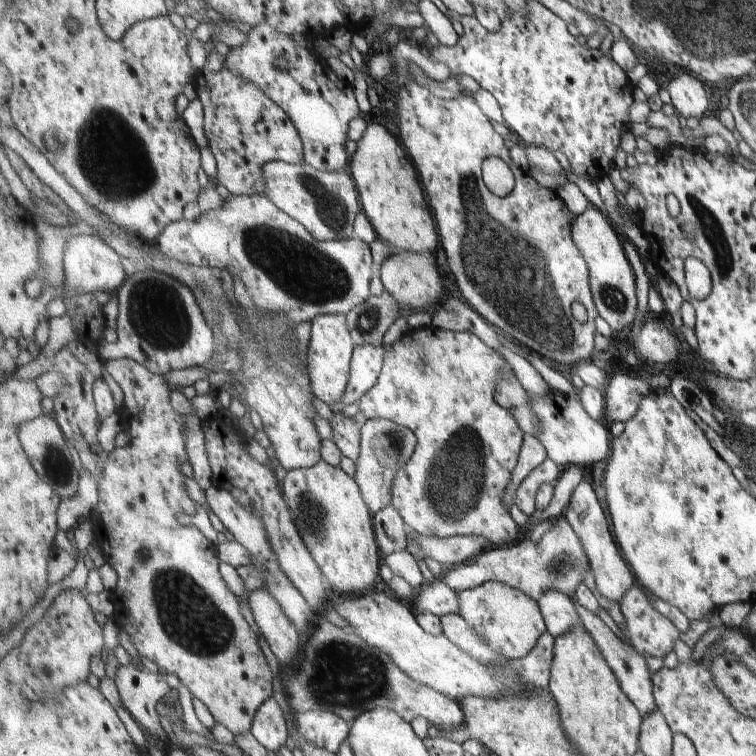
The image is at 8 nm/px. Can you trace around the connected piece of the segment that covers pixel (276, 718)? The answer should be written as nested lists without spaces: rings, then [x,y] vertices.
[[[273,696],[257,712],[251,733],[271,754],[276,753],[281,746],[288,747],[287,720],[285,720],[283,708],[279,706],[279,702]]]

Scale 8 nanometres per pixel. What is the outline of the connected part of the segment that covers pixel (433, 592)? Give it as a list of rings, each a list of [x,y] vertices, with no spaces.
[[[435,578],[431,583],[419,590],[415,596],[416,612],[429,612],[439,618],[447,614],[461,613],[459,594],[441,578]]]

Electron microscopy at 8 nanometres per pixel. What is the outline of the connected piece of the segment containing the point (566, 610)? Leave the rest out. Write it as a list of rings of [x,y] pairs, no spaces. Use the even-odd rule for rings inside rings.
[[[547,592],[539,598],[539,604],[548,632],[555,638],[569,634],[577,626],[584,626],[575,606],[575,599],[563,592]]]

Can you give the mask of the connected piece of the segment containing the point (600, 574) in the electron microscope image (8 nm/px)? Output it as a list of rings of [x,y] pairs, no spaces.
[[[585,480],[577,486],[564,516],[573,524],[577,535],[583,540],[583,545],[589,554],[589,560],[591,560],[592,571],[595,574],[597,590],[601,592],[601,596],[621,604],[634,586],[634,572],[631,572],[629,564],[623,560],[623,556],[619,552],[618,542],[615,542],[614,534],[611,534],[611,528],[609,528],[607,514],[603,512],[599,498],[590,483],[589,480]]]

